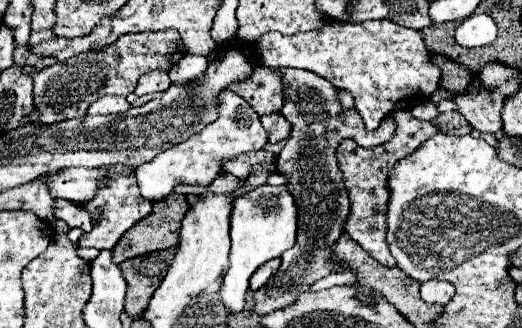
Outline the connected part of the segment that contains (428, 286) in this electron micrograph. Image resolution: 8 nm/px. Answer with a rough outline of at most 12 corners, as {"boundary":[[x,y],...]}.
{"boundary":[[426,281],[420,295],[426,303],[444,307],[454,297],[446,281]]}

